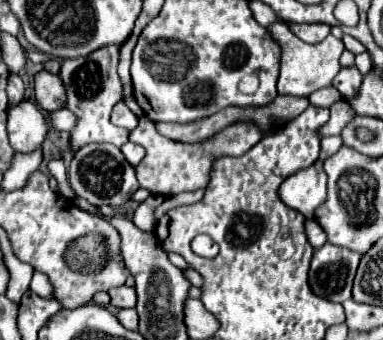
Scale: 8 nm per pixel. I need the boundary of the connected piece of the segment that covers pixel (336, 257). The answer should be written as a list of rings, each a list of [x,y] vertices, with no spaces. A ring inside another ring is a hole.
[[[325,242],[315,250],[309,270],[311,290],[331,302],[345,302],[351,298],[351,284],[359,266],[361,254]]]

